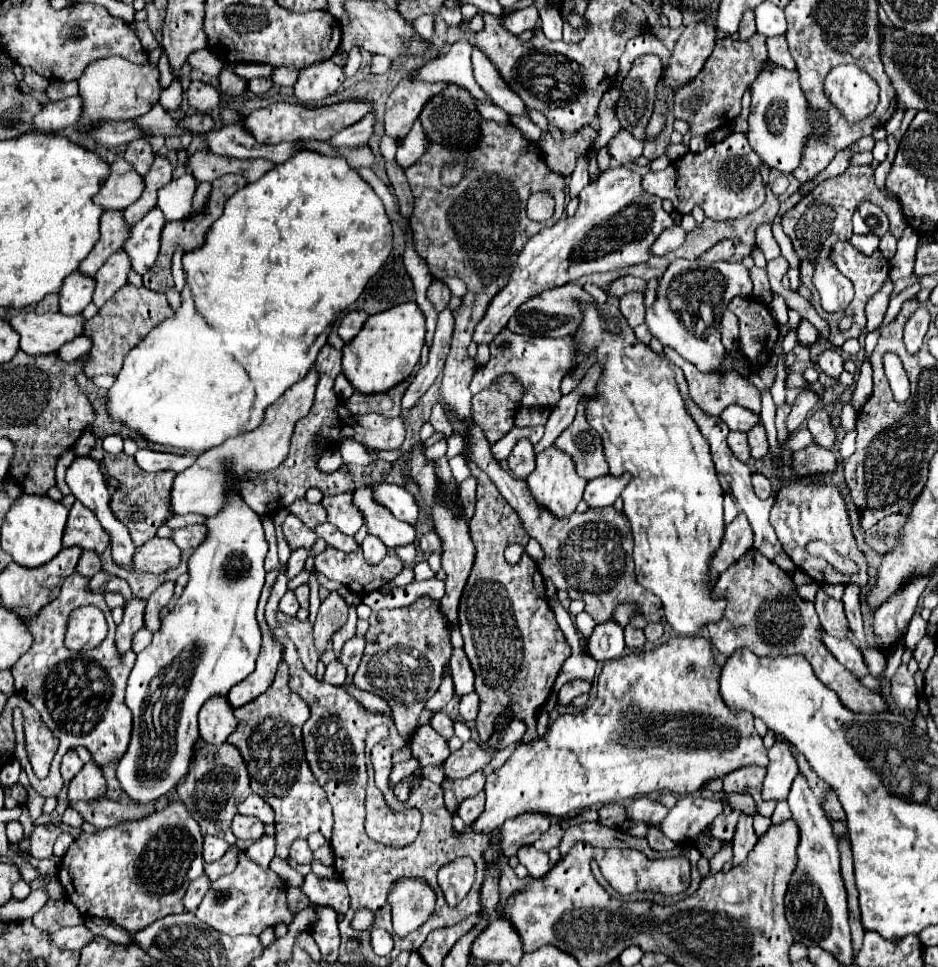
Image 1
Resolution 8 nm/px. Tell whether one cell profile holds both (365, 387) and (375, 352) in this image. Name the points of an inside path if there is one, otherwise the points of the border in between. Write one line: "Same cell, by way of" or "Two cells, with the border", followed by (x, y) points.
Same cell, by way of (375, 370)

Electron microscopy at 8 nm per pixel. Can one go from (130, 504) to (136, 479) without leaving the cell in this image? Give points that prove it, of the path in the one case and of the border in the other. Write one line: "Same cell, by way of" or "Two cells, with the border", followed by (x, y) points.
Same cell, by way of (143, 488)

